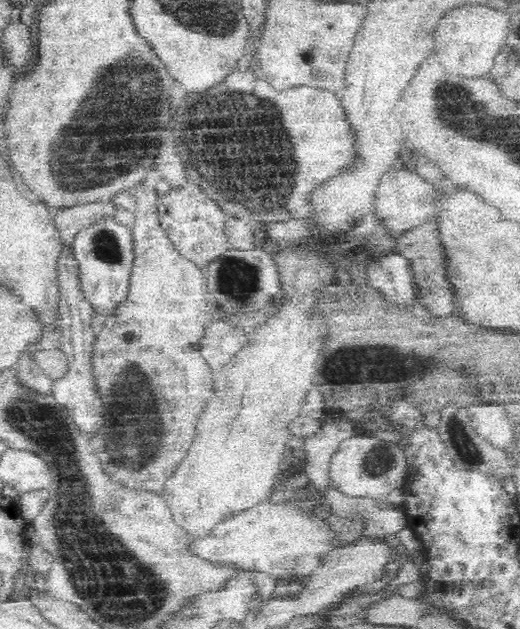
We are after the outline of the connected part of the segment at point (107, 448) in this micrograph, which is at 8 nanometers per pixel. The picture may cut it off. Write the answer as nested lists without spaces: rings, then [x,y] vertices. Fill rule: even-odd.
[[[145,179],[139,186],[132,189],[132,195],[135,196],[135,227],[133,227],[132,237],[133,240],[133,251],[135,253],[135,263],[133,263],[133,273],[131,273],[131,285],[129,285],[129,295],[127,299],[119,304],[116,312],[109,316],[109,319],[104,318],[105,327],[100,327],[99,330],[95,331],[95,347],[93,347],[93,373],[97,377],[97,387],[99,387],[99,395],[103,399],[103,405],[105,405],[105,425],[103,429],[99,429],[99,433],[93,435],[91,439],[91,445],[95,445],[97,451],[93,451],[93,455],[99,457],[105,473],[111,475],[113,481],[119,481],[123,483],[125,487],[129,489],[141,489],[141,491],[153,491],[153,493],[161,493],[163,491],[163,485],[165,481],[171,477],[173,469],[179,465],[179,461],[185,457],[193,437],[195,437],[195,425],[197,425],[197,419],[207,403],[207,399],[211,397],[211,389],[213,389],[213,371],[207,367],[205,359],[201,357],[199,353],[199,343],[203,339],[203,333],[205,333],[205,327],[213,321],[213,311],[209,307],[209,297],[205,293],[205,273],[195,267],[189,259],[185,259],[175,247],[170,237],[167,236],[165,230],[160,226],[159,216],[157,215],[158,203],[160,198],[157,196],[157,191],[152,186],[152,179]]]

